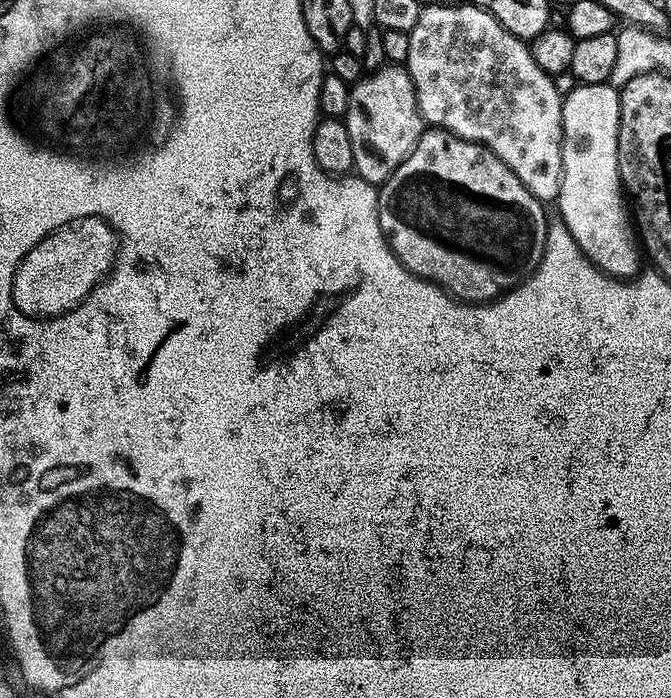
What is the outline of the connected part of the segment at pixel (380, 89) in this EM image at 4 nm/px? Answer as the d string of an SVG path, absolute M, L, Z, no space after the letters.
M391 62L376 72L361 75L350 88L350 102L342 117L350 130L350 146L354 146L355 175L377 186L414 150L420 135L426 131L426 121L420 114L416 91L407 67Z

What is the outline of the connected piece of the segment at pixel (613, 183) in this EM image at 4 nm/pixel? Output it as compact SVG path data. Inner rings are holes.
M577 83L576 88L570 90L567 96L563 97L562 100L562 170L563 174L560 176L560 194L558 197L558 205L560 204L560 212L558 212L559 219L563 220L564 225L570 230L570 234L574 238L574 242L578 242L578 246L582 249L585 254L588 255L588 259L596 265L597 268L601 268L607 276L613 278L632 278L641 271L642 265L640 265L640 256L642 257L642 248L638 243L638 232L634 227L633 221L630 219L629 209L626 207L626 193L624 191L624 185L620 182L620 171L618 170L618 126L620 125L620 94L619 91L611 83L606 84L581 84Z

